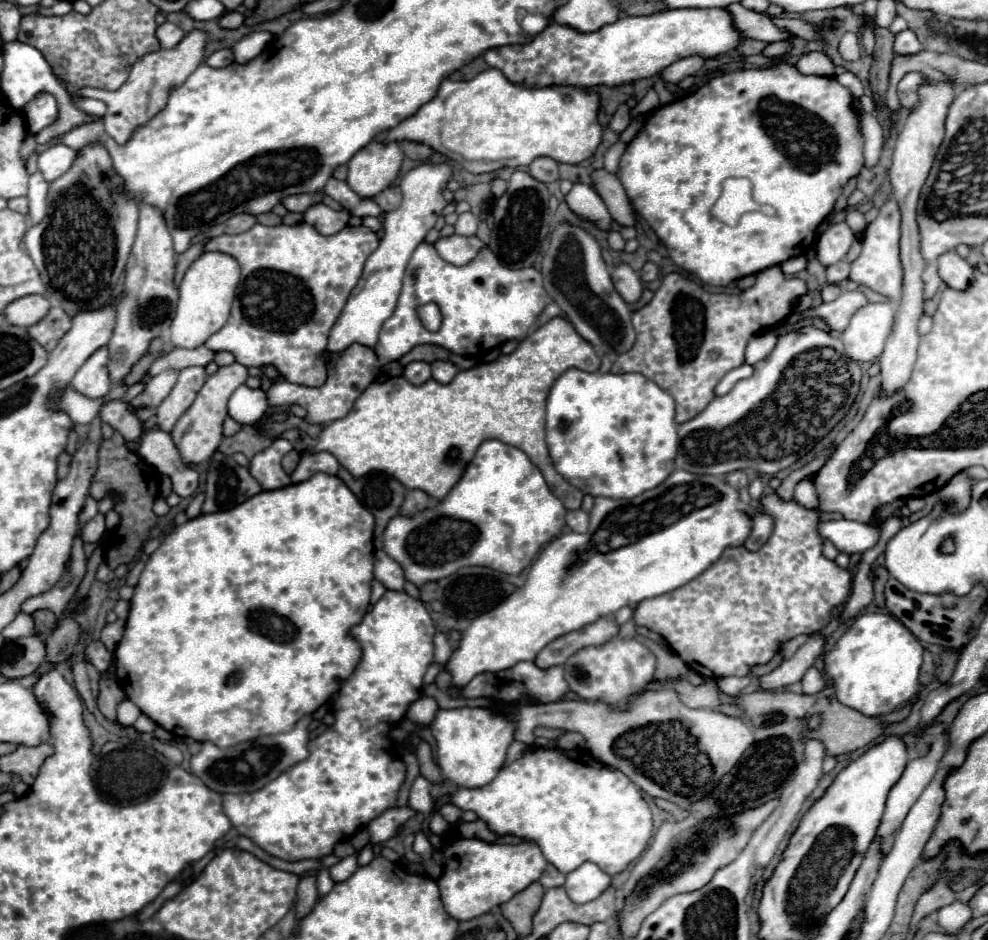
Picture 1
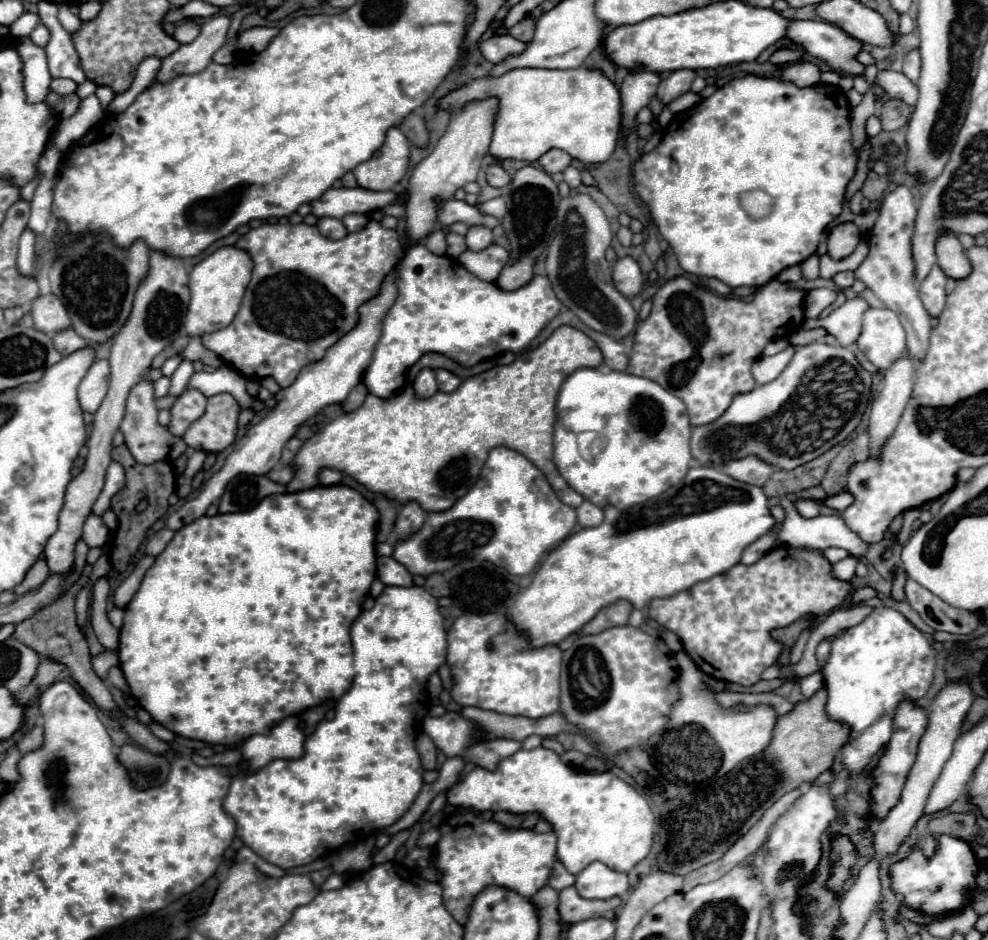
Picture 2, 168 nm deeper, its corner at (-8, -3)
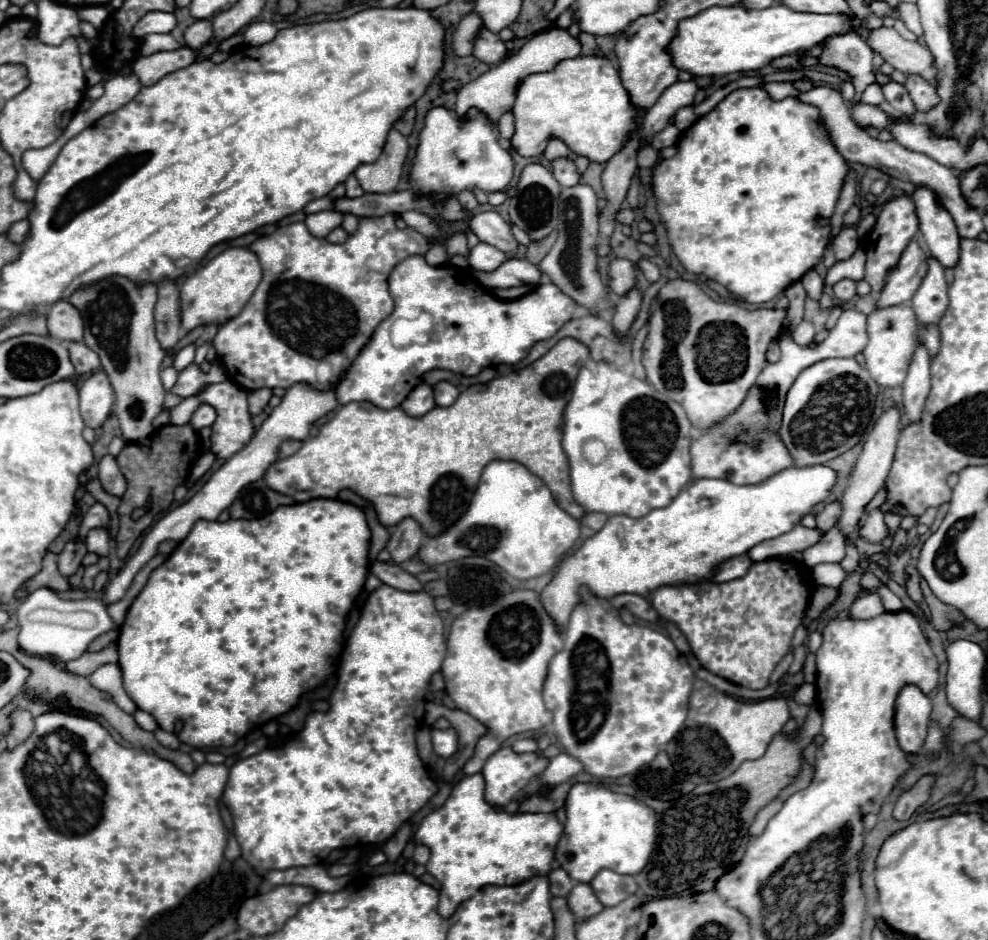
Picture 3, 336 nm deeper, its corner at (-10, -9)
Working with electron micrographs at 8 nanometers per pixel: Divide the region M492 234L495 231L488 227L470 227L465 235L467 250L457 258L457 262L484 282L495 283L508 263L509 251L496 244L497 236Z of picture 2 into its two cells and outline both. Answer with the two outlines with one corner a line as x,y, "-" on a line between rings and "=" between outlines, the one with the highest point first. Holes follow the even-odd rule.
472,226
465,235
467,250
480,252
495,244
497,236
493,229
484,226
=
495,243
480,252
466,250
457,258
457,262
484,282
495,283
508,259
509,251

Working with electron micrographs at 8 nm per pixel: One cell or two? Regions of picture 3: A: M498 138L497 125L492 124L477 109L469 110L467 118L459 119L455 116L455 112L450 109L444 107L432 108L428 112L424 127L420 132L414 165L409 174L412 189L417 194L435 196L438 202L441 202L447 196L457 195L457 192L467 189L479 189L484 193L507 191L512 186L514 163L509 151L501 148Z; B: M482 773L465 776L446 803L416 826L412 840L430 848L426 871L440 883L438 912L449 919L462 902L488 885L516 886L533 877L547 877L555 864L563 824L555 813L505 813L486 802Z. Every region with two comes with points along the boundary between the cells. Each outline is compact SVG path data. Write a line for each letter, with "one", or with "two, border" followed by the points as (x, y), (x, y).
A: one
B: one

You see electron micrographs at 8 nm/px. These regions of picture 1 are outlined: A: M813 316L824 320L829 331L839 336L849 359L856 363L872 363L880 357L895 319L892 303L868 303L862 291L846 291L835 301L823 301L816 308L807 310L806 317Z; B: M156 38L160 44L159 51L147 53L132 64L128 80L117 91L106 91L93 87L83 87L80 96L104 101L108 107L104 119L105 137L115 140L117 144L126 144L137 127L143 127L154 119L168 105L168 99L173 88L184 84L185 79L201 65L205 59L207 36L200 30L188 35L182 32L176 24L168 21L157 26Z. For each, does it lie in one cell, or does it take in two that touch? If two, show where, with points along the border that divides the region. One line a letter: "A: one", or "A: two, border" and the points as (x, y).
A: two, border (868, 303), (864, 304), (849, 319), (845, 329), (838, 335)
B: two, border (185, 36), (174, 46), (161, 48)

